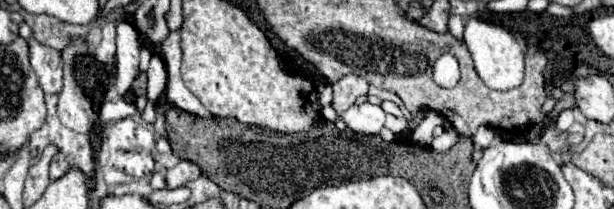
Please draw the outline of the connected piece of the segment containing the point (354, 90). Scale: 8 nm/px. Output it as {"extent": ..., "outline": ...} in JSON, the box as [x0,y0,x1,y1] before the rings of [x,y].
{"extent":[332,74,368,114],"outline":[[[356,74],[344,76],[334,84],[334,98],[332,98],[332,108],[342,114],[346,108],[350,108],[358,96],[368,94],[368,82]]]}

